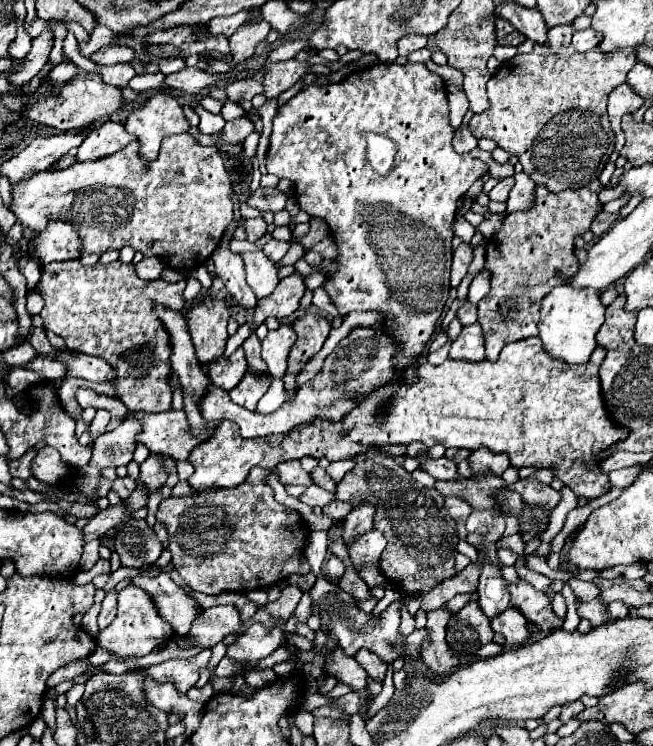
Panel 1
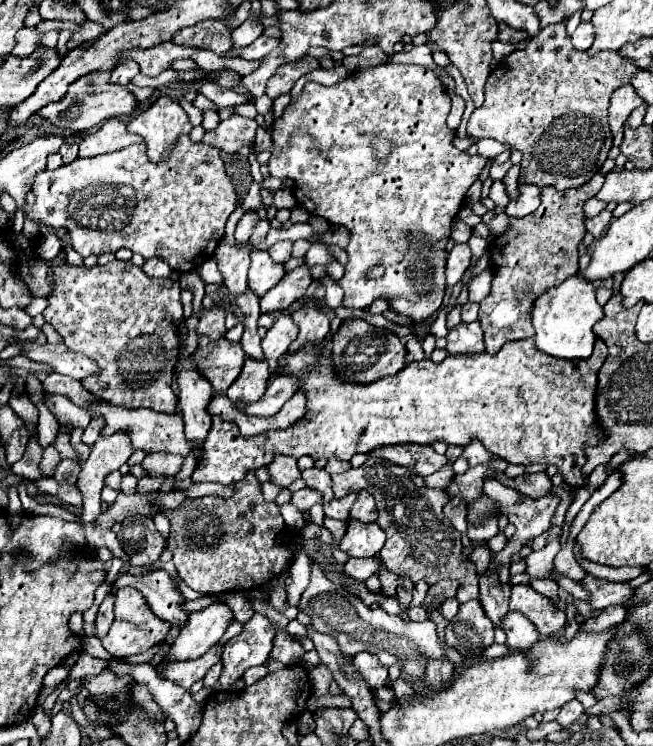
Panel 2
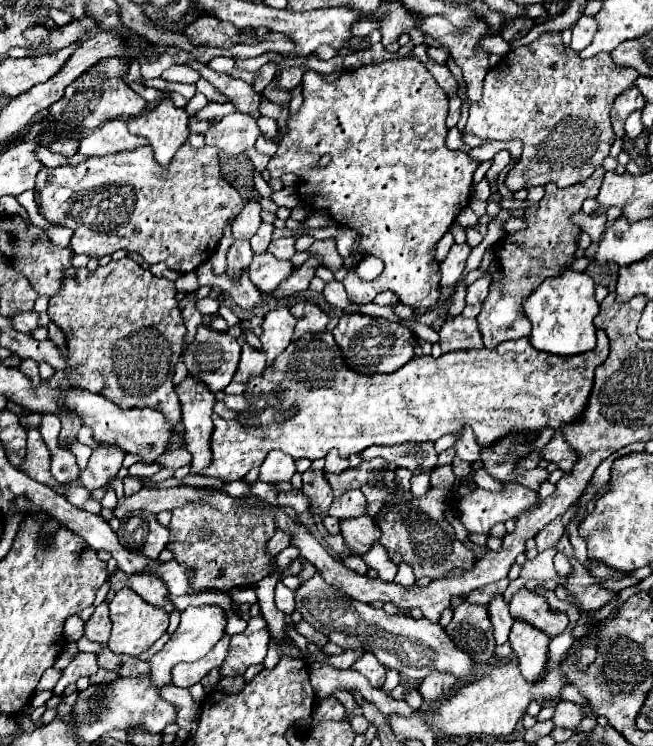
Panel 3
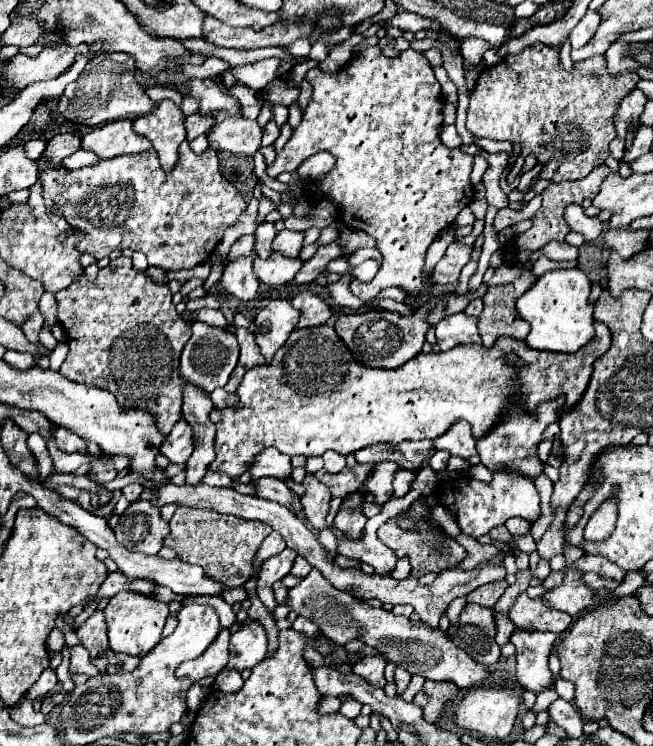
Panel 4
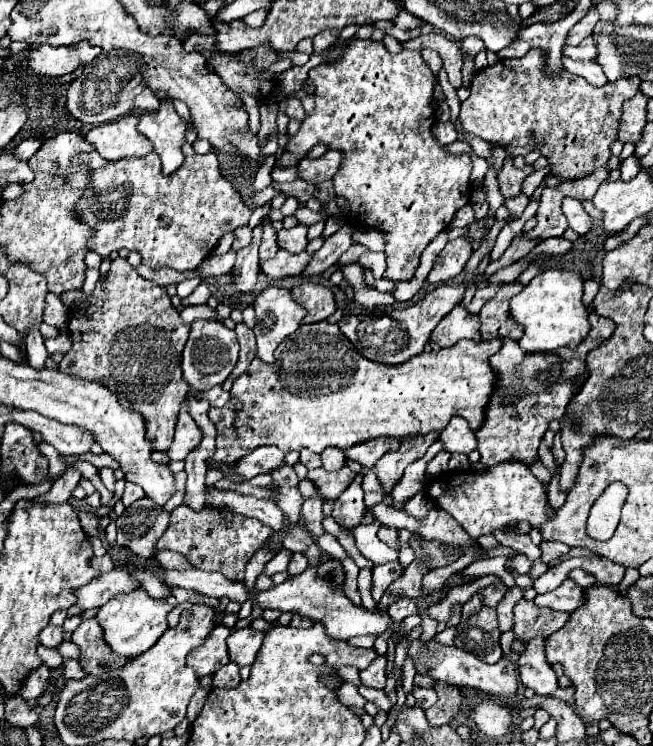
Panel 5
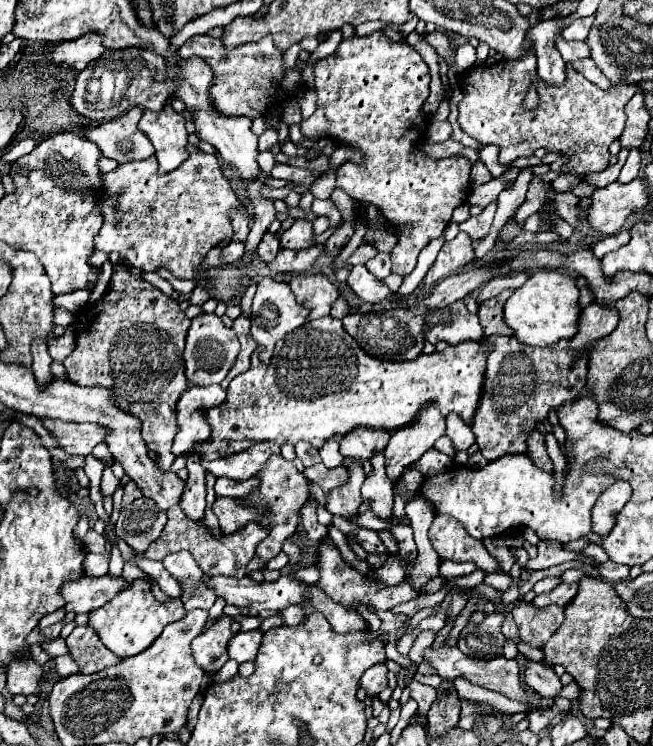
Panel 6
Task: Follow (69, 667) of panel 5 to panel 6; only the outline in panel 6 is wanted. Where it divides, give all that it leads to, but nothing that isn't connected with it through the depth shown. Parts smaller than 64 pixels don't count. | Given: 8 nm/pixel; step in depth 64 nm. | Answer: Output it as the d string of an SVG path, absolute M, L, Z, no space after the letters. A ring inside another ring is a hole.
M68 654L54 658L54 664L56 664L56 672L58 672L58 676L60 676L60 678L66 678L66 676L70 676L70 674L76 674L76 672L78 672L76 662L74 662Z

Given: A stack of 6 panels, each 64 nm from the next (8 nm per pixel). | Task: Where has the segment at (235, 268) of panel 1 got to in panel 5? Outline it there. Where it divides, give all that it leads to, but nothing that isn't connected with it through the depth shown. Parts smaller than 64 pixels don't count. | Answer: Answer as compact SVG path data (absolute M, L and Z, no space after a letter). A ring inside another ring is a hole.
M244 224L244 226L238 226L238 228L234 230L234 244L232 244L232 248L234 248L234 250L240 250L240 248L248 246L250 238L252 238L252 228L246 226L246 224Z

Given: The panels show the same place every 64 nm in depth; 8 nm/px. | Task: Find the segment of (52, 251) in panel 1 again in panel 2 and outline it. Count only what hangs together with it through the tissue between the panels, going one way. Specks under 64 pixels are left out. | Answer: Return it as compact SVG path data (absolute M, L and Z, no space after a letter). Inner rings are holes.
M44 236L38 246L40 246L40 248L38 248L40 256L44 256L46 260L56 258L56 254L62 250L62 244L60 244L60 240L58 240L56 236Z

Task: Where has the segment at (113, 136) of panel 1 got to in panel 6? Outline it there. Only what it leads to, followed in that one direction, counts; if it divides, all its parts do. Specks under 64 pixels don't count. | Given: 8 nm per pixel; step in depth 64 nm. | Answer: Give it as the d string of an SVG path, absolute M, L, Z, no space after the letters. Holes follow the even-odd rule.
M132 108L124 116L92 128L88 132L88 140L92 140L102 150L102 156L112 158L118 164L146 160L154 154L154 148L148 136L138 130L138 120L142 114L142 108Z

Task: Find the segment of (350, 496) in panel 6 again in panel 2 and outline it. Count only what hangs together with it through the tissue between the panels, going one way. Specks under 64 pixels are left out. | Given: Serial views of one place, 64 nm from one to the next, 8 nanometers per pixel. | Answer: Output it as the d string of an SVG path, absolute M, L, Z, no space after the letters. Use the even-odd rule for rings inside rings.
M348 520L348 528L340 542L340 550L348 552L348 556L370 558L382 550L384 540L386 540L386 534L376 522L360 524L358 520Z

